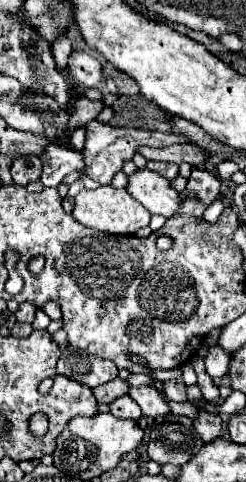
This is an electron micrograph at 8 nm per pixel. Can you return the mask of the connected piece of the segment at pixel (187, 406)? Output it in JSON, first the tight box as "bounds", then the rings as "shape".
{"bounds":[169,401,197,419],"shape":[[[169,401],[169,407],[171,407],[171,413],[187,415],[189,419],[197,417],[197,407],[193,403],[189,403],[189,401],[185,401],[185,403],[173,403],[173,401]]]}

